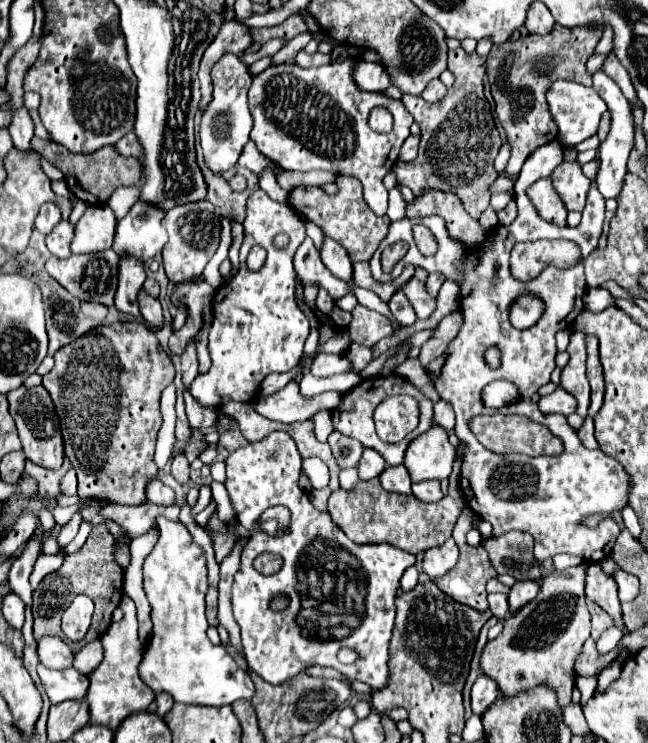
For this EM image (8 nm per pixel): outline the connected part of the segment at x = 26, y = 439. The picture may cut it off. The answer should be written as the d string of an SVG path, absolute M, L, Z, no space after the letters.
M34 386L34 388L16 388L8 394L8 402L10 402L10 414L16 422L18 434L20 434L20 442L22 442L22 450L26 454L26 458L42 468L60 468L64 462L64 444L62 444L62 432L60 432L60 420L58 414L54 410L52 398L46 392L46 388Z

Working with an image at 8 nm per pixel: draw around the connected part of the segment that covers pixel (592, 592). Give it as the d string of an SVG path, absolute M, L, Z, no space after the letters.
M592 564L586 572L586 596L596 602L614 620L614 626L628 634L622 622L622 610L618 600L618 586L612 576L608 576L600 564Z

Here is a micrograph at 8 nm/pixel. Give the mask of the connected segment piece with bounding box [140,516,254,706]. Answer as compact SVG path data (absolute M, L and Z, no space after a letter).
M159 516L156 523L160 530L160 540L154 550L146 556L144 592L152 606L154 632L144 658L140 664L142 680L154 692L168 692L176 702L202 704L202 706L224 706L234 704L244 698L254 696L254 684L246 670L240 670L234 658L224 646L214 646L208 636L206 622L206 560L202 550L194 544L192 536L180 522Z

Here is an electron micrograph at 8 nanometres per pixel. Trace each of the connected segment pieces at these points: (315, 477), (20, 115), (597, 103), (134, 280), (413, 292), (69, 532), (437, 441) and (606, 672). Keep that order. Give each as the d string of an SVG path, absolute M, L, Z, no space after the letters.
M304 459L302 471L309 478L312 488L320 490L328 486L329 470L326 464L320 459Z
M24 106L12 108L12 122L10 122L8 130L10 130L10 136L12 136L16 148L30 150L30 140L34 136L34 122Z
M556 80L550 86L550 90L546 92L546 100L550 106L550 114L552 114L554 122L558 124L558 140L564 146L576 146L576 144L584 142L586 138L594 136L598 130L598 122L600 122L602 114L606 112L604 100L592 88L572 82L572 80Z
M120 256L118 262L118 292L114 296L114 304L120 306L119 311L140 316L138 308L138 292L142 288L142 282L146 280L144 266L138 264L138 260L126 260L126 256Z
M412 278L410 282L406 282L406 284L402 286L402 290L404 290L404 294L408 296L408 300L412 302L412 306L414 306L414 310L416 310L416 316L418 316L420 320L430 318L430 314L432 314L434 308L436 308L436 300L428 296L424 284L422 284L418 278Z
M76 512L74 516L72 516L72 520L68 522L68 524L64 524L62 526L62 530L60 530L60 534L58 534L58 546L68 546L72 540L74 540L74 536L76 536L76 532L78 532L78 528L80 528L80 524L82 524L82 514L80 512Z
M440 426L420 434L410 442L404 458L404 466L412 482L444 480L452 474L456 450L448 442L448 432Z
M619 658L614 659L599 675L598 684L594 694L604 692L610 684L616 680L621 673L622 664Z

